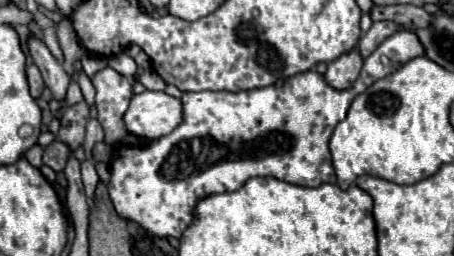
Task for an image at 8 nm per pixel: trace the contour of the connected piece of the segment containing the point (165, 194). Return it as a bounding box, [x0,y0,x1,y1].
[108,30,424,238]

